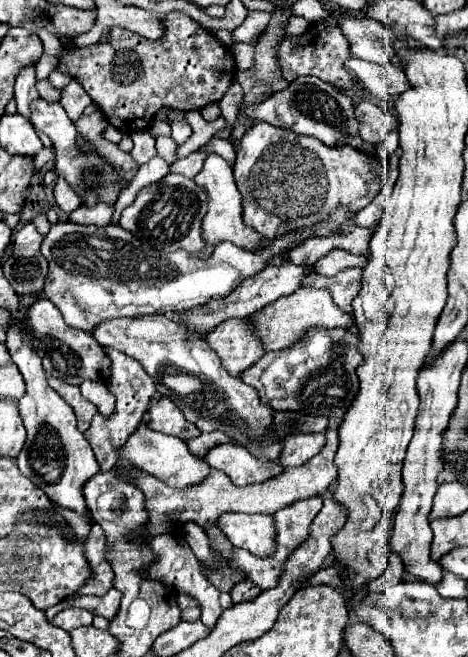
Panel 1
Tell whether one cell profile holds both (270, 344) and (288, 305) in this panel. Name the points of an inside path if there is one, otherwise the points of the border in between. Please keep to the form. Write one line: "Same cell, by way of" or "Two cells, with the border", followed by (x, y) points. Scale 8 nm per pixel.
Same cell, by way of (281, 328)

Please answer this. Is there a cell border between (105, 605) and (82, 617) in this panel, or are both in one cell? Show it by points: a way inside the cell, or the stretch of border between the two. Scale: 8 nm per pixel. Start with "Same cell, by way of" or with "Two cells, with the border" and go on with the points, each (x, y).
Two cells, with the border (52, 622), (53, 618), (59, 612), (61, 612), (61, 610), (65, 610), (65, 608), (70, 607), (85, 608), (85, 610), (92, 612), (94, 615)

